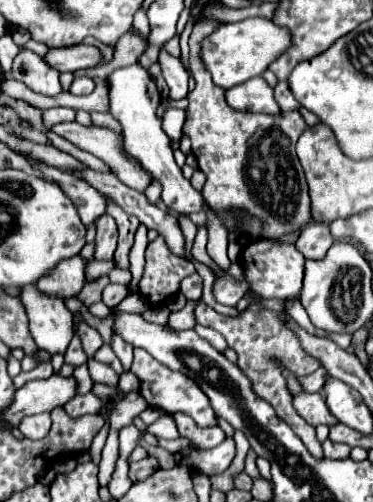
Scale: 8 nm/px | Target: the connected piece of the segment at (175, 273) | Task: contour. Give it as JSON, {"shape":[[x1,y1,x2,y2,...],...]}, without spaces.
{"shape":[[157,236,157,240,147,246,147,264,143,278,139,282,139,292,151,302,161,304,173,294,179,292,179,284,185,276,195,272,195,266,179,256,171,256,165,240]]}

